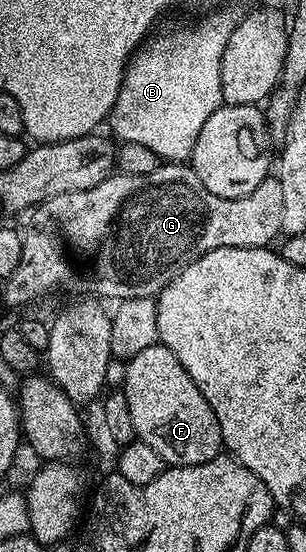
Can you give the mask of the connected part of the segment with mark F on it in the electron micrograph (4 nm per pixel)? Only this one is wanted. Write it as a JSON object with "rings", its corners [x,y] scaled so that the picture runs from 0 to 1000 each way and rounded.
{"rings":[[[526,620],[500,621],[418,652],[412,687],[392,705],[418,719],[448,801],[497,806],[523,821],[533,841],[654,842],[693,835],[729,815],[719,770],[706,748],[693,748],[693,734],[654,712],[641,690],[614,683],[614,668]]]}

